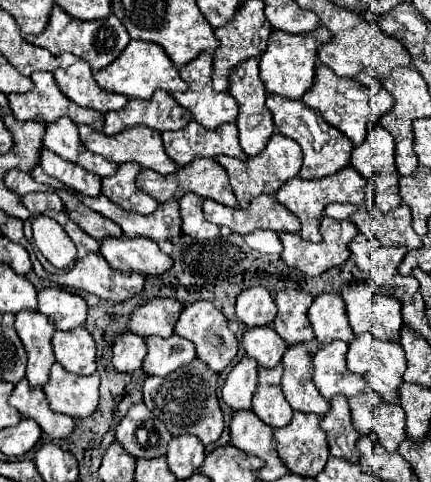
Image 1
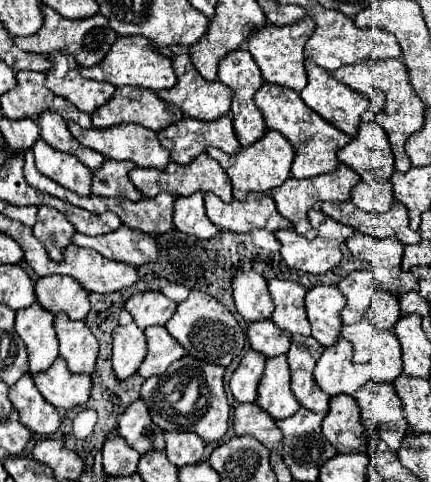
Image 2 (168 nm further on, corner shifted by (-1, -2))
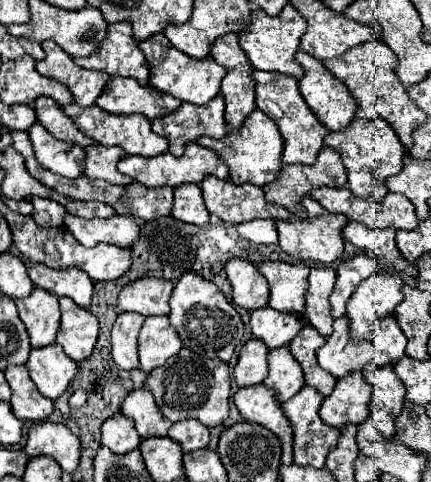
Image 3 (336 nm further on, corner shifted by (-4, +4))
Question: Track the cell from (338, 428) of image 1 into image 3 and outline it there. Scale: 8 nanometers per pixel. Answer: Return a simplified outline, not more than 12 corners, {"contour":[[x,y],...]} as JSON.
{"contour":[[362,371],[338,379],[322,401],[330,427],[368,417],[370,385]]}

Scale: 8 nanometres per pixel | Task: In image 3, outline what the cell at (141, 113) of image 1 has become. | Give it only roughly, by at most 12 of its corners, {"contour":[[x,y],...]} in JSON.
{"contour":[[110,77],[96,105],[150,121],[180,101],[132,77]]}

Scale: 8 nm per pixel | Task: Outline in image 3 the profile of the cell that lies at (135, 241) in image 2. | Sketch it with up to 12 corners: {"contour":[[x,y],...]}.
{"contour":[[68,213],[64,227],[84,247],[132,247],[134,217],[82,219]]}

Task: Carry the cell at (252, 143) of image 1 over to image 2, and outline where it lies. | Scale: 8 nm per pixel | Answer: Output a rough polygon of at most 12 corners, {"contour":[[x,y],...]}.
{"contour":[[247,49],[219,63],[219,81],[233,89],[233,127],[243,147],[267,131],[253,99],[263,83]]}

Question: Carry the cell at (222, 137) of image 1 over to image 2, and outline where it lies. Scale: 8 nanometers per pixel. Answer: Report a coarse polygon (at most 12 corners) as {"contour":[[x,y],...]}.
{"contour":[[227,115],[217,121],[183,117],[157,137],[183,165],[217,147],[241,151]]}

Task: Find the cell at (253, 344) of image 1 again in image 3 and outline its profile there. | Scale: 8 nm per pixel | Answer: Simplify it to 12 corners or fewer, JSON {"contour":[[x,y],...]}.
{"contour":[[270,307],[250,313],[252,335],[270,349],[288,345],[302,315]]}

